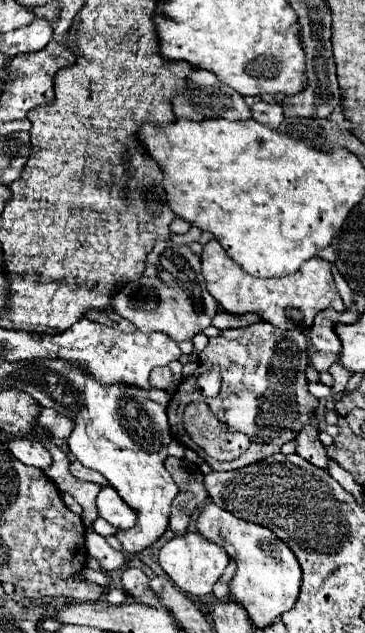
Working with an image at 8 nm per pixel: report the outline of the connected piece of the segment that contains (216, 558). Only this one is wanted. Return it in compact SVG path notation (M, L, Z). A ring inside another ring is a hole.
M186 532L186 534L174 536L172 540L162 544L162 548L158 552L158 562L160 562L162 570L174 580L174 584L182 592L194 594L194 596L204 596L204 594L212 592L212 586L222 576L230 558L220 546L204 540L198 532Z

